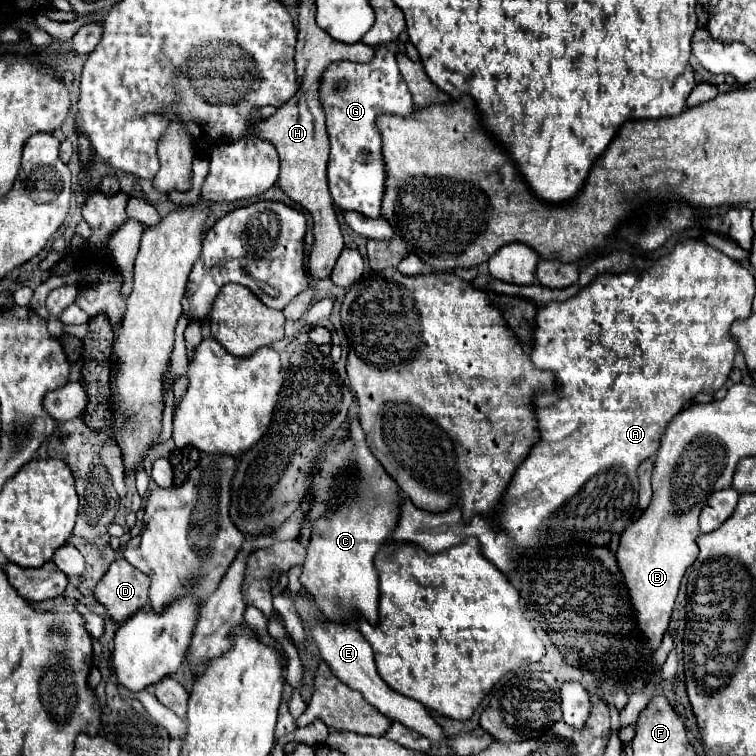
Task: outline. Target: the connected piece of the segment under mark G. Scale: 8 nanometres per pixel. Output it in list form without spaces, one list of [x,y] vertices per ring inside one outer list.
[[[379,46],[371,64],[355,64],[347,60],[329,64],[321,78],[321,102],[331,140],[327,178],[333,202],[341,210],[357,210],[363,216],[379,218],[387,168],[383,164],[377,118],[381,114],[397,114],[407,118],[417,112],[413,96],[401,78],[395,54],[389,48]]]

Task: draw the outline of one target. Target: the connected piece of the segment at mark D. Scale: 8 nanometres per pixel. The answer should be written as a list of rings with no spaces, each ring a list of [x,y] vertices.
[[[119,558],[95,586],[95,598],[117,622],[125,622],[149,604],[149,580],[125,558]]]

